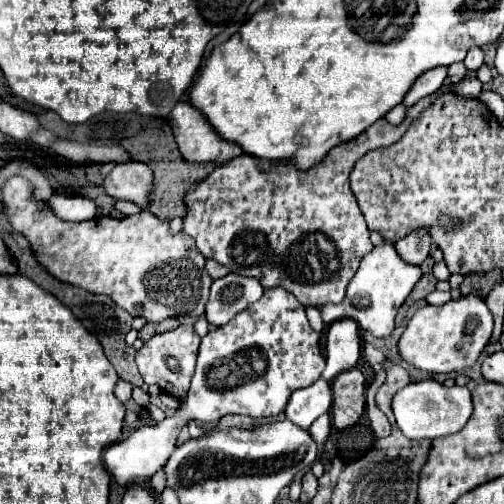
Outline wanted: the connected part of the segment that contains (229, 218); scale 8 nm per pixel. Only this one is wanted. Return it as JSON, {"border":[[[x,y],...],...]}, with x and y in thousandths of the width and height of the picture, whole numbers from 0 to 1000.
{"border":[[[897,165],[891,171],[879,171],[879,175],[867,179],[863,187],[855,187],[855,190],[847,190],[847,194],[831,198],[823,210],[815,210],[815,214],[812,214],[812,230],[808,230],[808,238],[804,238],[796,250],[776,250],[764,234],[748,238],[748,242],[744,242],[736,254],[728,254],[716,270],[708,270],[708,274],[700,274],[700,278],[692,278],[692,282],[681,282],[681,286],[673,286],[669,294],[661,294],[661,298],[653,302],[653,310],[649,310],[633,329],[625,329],[625,333],[617,333],[617,337],[609,337],[609,341],[593,341],[589,333],[581,333],[581,325],[558,325],[558,337],[518,341],[518,337],[510,333],[510,321],[498,317],[498,310],[474,310],[474,313],[458,317],[454,325],[427,333],[427,341],[423,341],[411,357],[395,361],[387,373],[379,373],[379,377],[371,381],[371,393],[367,393],[367,397],[371,397],[371,429],[367,429],[367,452],[363,452],[363,456],[387,476],[391,496],[395,496],[407,512],[423,512],[427,520],[450,528],[450,532],[454,532],[458,540],[466,540],[466,544],[502,548],[502,552],[518,556],[522,571],[550,571],[550,567],[554,567],[554,571],[565,571],[565,575],[577,579],[601,607],[621,603],[621,607],[637,611],[637,607],[649,603],[649,599],[673,599],[673,595],[681,595],[685,571],[688,571],[696,548],[708,540],[716,512],[720,512],[728,500],[736,500],[736,492],[740,492],[740,484],[736,484],[736,476],[732,476],[728,444],[724,444],[720,425],[716,425],[716,417],[712,417],[712,405],[708,405],[708,397],[704,397],[704,389],[700,389],[700,381],[696,381],[696,373],[692,373],[692,345],[696,345],[696,337],[704,333],[704,317],[712,317],[716,310],[724,310],[724,306],[736,302],[736,298],[748,298],[748,294],[784,286],[784,282],[800,270],[800,262],[808,258],[808,250],[815,246],[815,238],[827,234],[863,194],[871,194],[871,187],[883,187],[883,183],[903,183],[903,167]]]}

